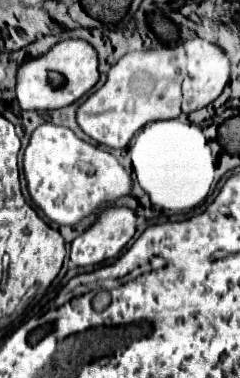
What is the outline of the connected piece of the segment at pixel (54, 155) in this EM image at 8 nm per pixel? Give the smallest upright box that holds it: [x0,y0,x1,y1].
[24,125,130,225]

